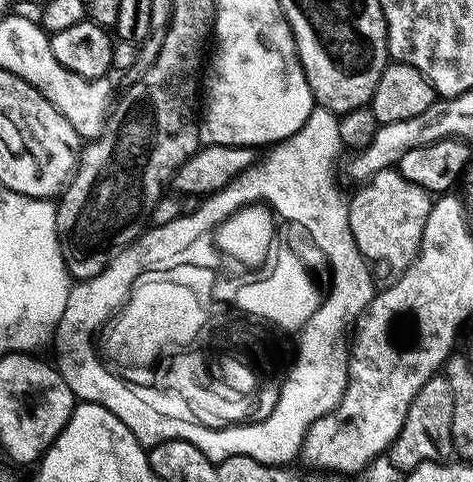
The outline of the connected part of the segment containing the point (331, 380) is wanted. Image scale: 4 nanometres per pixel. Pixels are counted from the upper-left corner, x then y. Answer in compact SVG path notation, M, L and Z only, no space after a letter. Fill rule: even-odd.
M314 107L312 114L308 114L308 122L304 122L296 134L281 140L267 152L270 153L263 160L262 157L255 159L219 192L203 199L195 212L187 211L174 221L147 227L132 243L119 247L104 270L87 280L71 283L68 302L62 305L62 313L52 337L54 352L58 355L58 373L79 401L99 404L104 406L104 410L112 410L144 446L183 440L192 442L192 446L199 448L209 460L215 462L233 456L247 456L256 458L256 462L261 464L286 466L291 463L289 460L293 456L295 459L301 453L308 430L321 416L332 411L344 394L350 365L347 332L374 299L376 281L369 264L356 246L356 238L352 238L350 201L347 193L342 193L338 185L338 159L344 155L338 116L327 108ZM259 202L273 209L283 221L302 226L307 231L310 243L318 248L325 262L327 260L330 263L334 276L331 292L325 293L321 306L312 314L312 318L308 318L306 335L301 338L302 356L297 367L293 367L286 392L282 392L282 404L278 404L278 412L274 412L266 424L258 424L258 428L242 428L242 432L206 432L206 428L198 428L198 425L159 416L152 405L143 404L138 396L126 388L125 379L114 380L114 376L106 376L106 372L102 372L94 352L90 352L90 332L102 332L105 329L110 315L113 312L115 315L125 304L130 288L140 274L152 270L154 264L170 260L170 256L174 256L174 252L179 252L181 248L188 248L199 234L210 232L215 224L223 224L231 212Z

